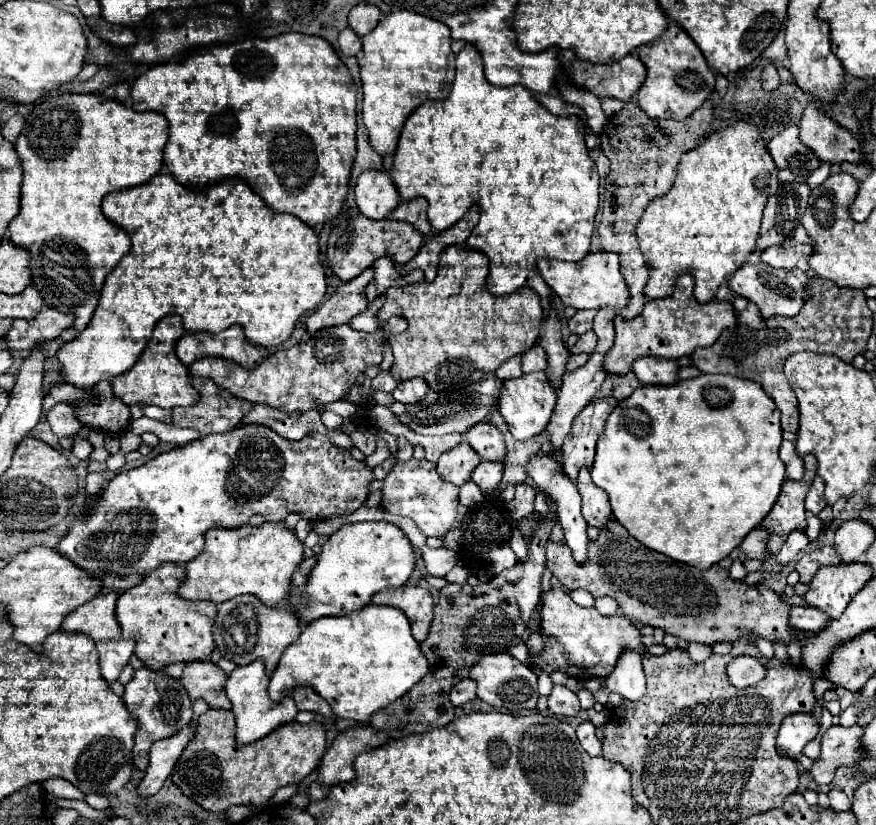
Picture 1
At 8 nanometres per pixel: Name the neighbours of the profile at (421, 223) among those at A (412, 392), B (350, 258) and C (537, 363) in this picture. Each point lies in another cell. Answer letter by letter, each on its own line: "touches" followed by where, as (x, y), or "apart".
A: apart
B: touches (409, 223)
C: apart

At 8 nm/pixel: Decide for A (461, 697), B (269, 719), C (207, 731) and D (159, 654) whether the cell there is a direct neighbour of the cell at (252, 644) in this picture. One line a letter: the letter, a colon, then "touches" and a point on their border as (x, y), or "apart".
A: apart
B: touches (255, 660)
C: apart
D: touches (213, 626)

